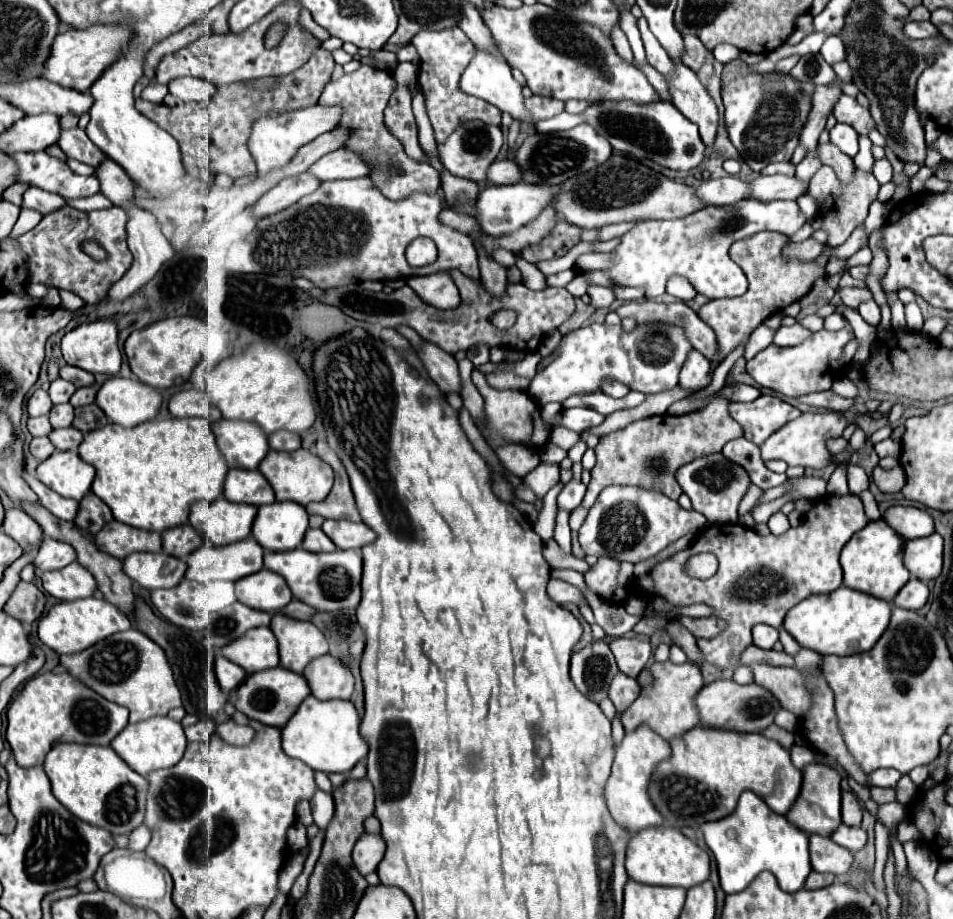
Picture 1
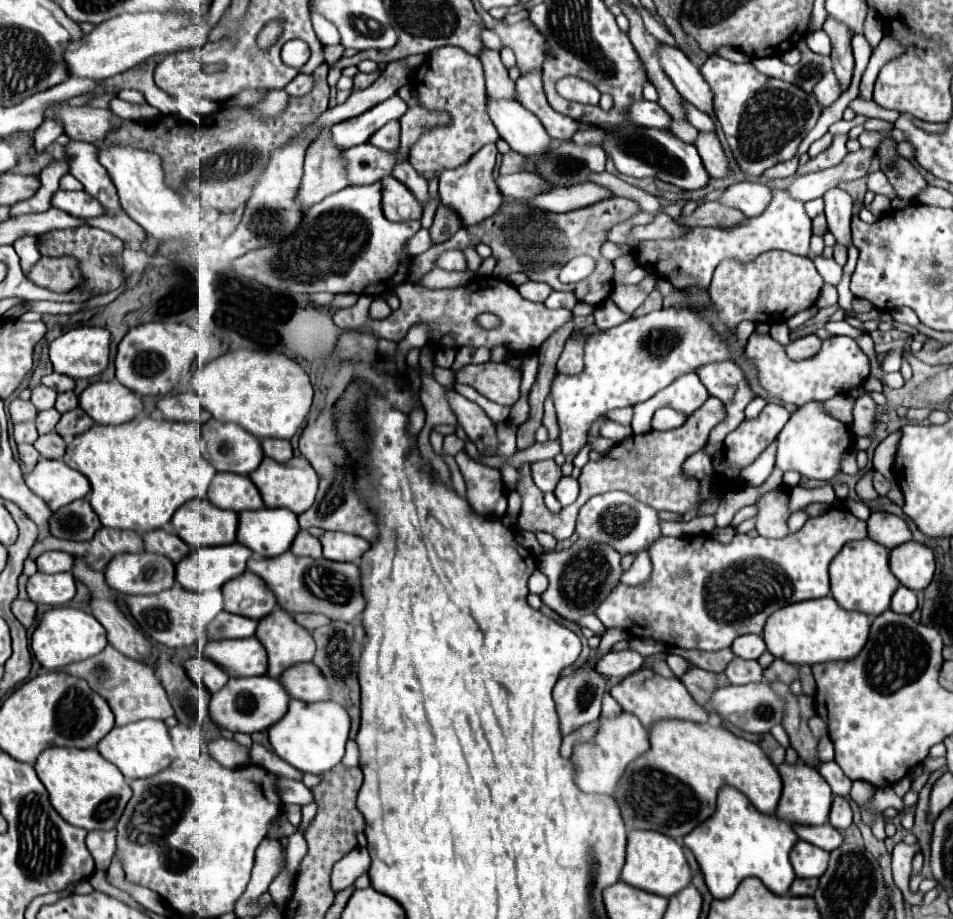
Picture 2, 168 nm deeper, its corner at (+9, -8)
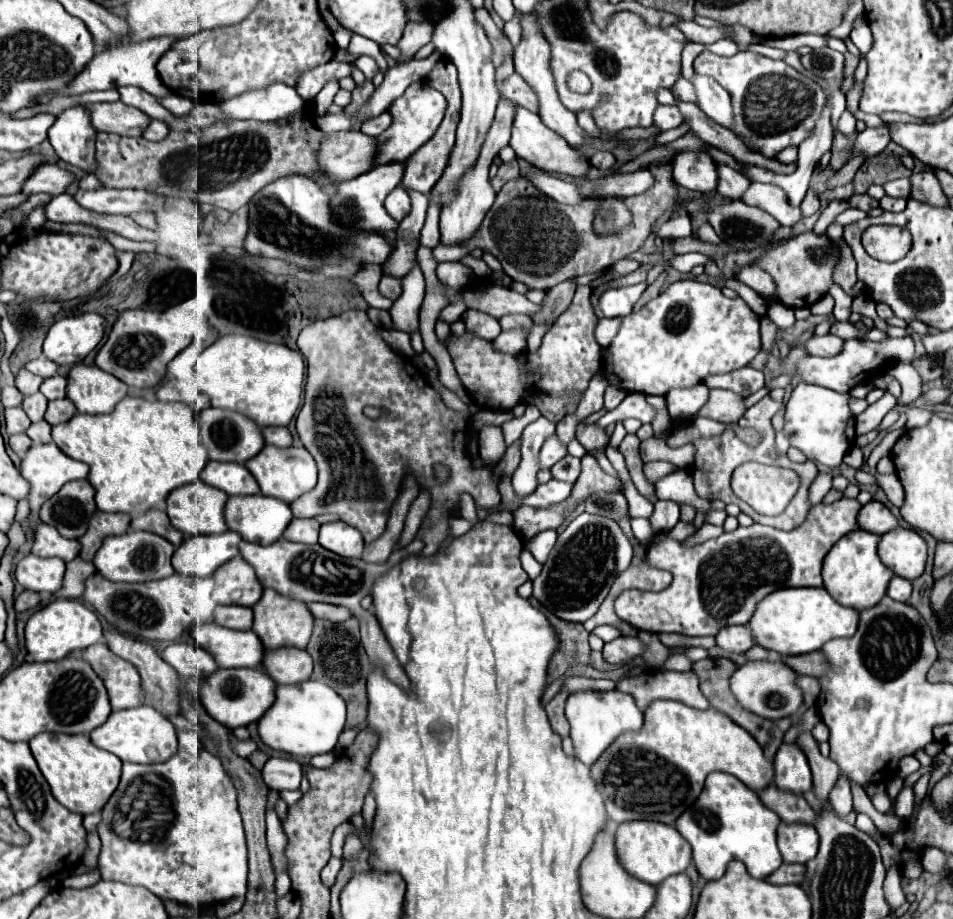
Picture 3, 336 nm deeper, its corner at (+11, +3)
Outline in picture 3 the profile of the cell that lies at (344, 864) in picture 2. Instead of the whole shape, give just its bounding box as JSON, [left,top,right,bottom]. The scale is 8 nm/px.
[322,858,342,888]

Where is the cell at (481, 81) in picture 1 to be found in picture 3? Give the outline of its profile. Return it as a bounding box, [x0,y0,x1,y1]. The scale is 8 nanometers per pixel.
[510,106,590,178]

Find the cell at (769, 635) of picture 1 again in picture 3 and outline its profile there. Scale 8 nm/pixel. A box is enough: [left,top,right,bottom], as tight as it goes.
[716,626,756,652]

